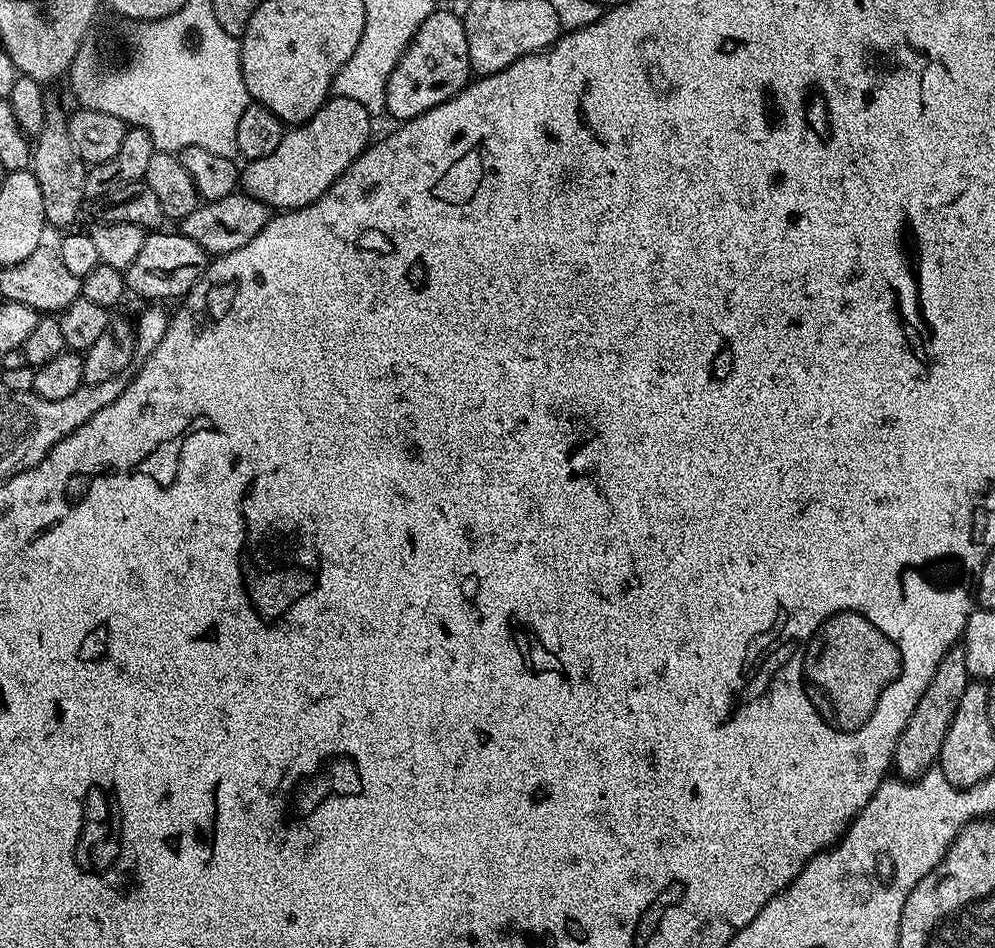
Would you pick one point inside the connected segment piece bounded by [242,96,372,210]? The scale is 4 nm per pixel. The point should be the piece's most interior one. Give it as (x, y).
(311, 156)

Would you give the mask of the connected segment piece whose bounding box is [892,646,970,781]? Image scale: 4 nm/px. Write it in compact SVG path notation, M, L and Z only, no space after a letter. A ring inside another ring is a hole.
M957 646L944 655L942 662L938 662L938 670L934 670L934 678L930 678L926 694L918 698L918 706L914 706L914 714L910 714L910 722L906 722L906 730L902 730L898 738L892 755L897 777L905 781L915 780L939 761L942 742L946 742L946 730L950 730L950 722L954 722L954 710L958 710L958 702L962 694L966 694L968 683L966 654L963 647Z

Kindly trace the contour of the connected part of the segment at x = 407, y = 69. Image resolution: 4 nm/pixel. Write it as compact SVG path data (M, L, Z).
M433 10L418 26L408 49L402 54L398 66L386 82L386 112L396 122L415 120L434 106L454 98L468 87L473 75L470 62L470 46L466 46L464 21L452 12Z

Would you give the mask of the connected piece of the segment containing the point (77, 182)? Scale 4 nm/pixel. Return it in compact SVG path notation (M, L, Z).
M60 112L45 113L42 135L31 145L31 172L38 180L38 187L42 190L42 201L45 206L45 218L53 228L68 230L80 216L80 207L86 204L84 191L86 190L86 174L88 168L78 158L78 150L74 150L74 142L70 142L67 115Z

